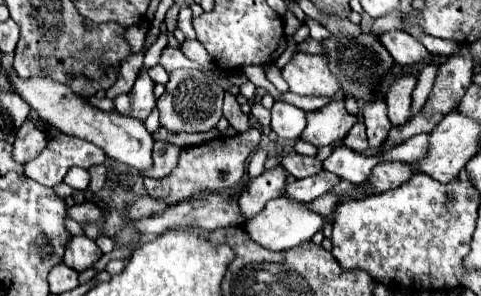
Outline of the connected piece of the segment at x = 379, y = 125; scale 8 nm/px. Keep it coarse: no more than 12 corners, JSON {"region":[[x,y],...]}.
{"region":[[385,98],[363,106],[369,146],[377,148],[387,140]]}

